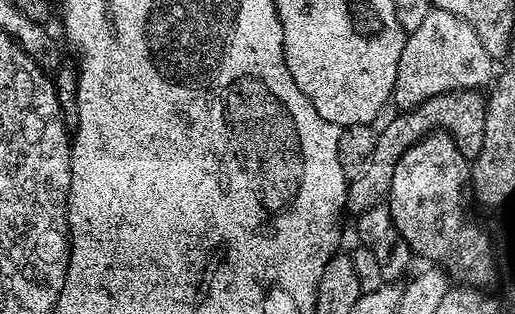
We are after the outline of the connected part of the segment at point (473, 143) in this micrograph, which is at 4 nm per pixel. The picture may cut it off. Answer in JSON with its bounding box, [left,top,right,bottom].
[347,89,485,215]

